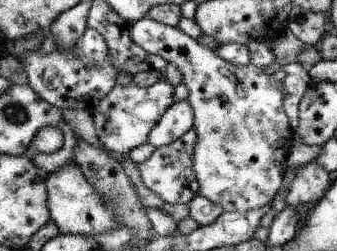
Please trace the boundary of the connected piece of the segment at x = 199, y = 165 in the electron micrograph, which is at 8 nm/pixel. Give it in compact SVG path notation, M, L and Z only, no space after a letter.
M147 16L132 22L130 36L147 53L162 57L168 64L173 63L183 75L183 84L189 89L187 101L194 111L193 128L197 133L193 171L199 194L219 204L227 213L247 213L267 207L267 203L271 203L273 195L283 185L283 171L288 167L287 153L277 145L291 145L291 131L287 129L281 87L277 85L273 74L265 73L251 63L248 66L227 63L218 52L201 45L178 28L153 21Z

